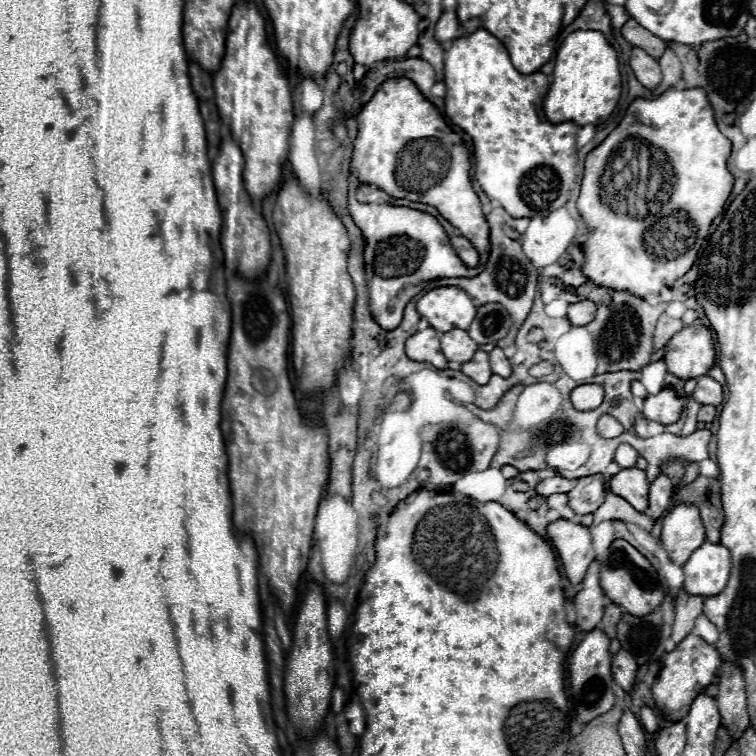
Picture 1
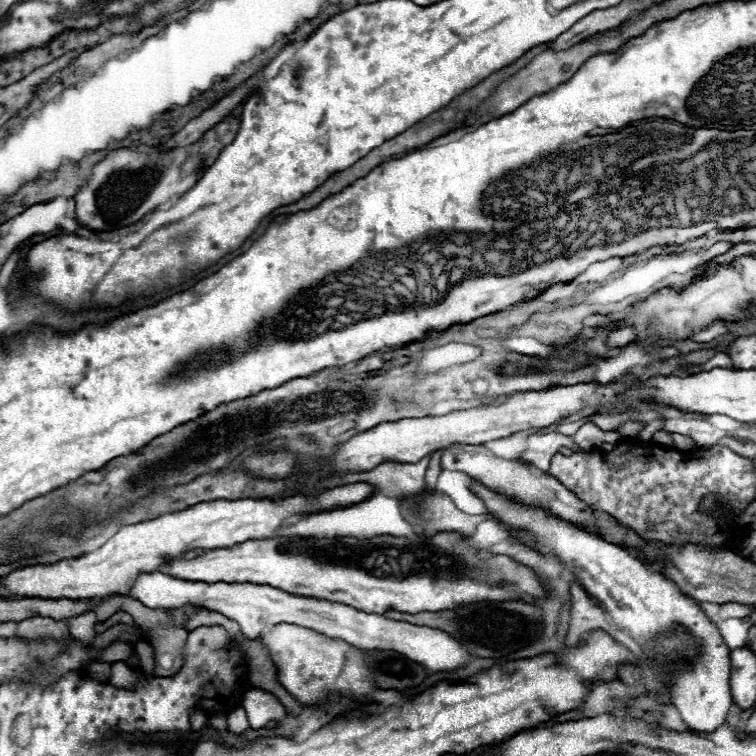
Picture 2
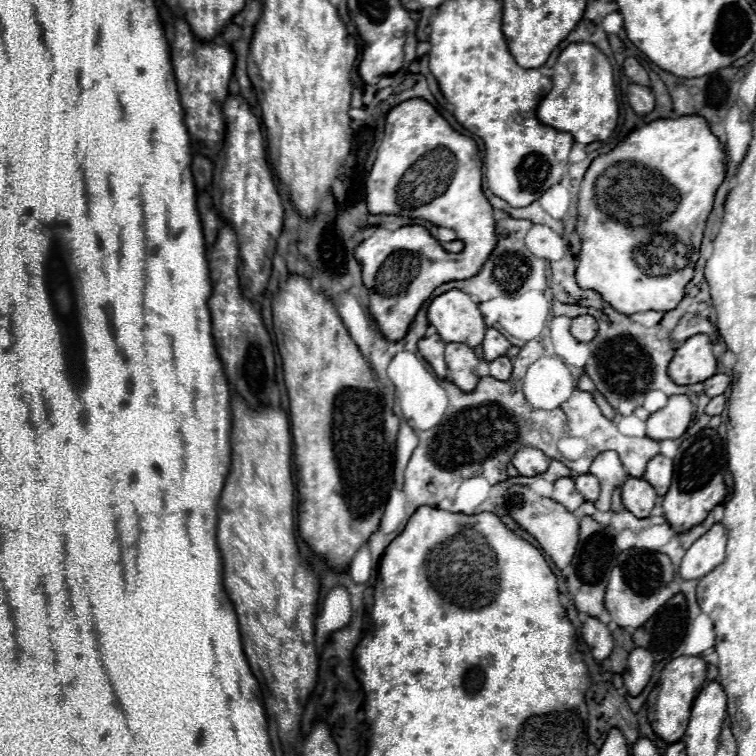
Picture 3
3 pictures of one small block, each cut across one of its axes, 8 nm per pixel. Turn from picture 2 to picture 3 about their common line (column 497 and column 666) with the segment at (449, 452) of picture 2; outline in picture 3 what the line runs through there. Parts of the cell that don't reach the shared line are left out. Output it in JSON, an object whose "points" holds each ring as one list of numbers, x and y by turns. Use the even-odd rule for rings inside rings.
{"points":[[658,454,658,456,654,456,654,458,648,462,646,472,644,472,642,478,648,480,648,482,656,488,656,492,658,492,660,496,664,496,664,492,670,488,672,470,674,470,672,460,666,458,666,456,662,456,662,454]]}

